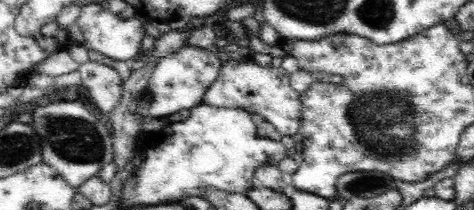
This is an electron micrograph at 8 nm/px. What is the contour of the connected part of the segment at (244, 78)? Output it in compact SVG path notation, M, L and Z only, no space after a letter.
M244 58L241 64L234 61L223 63L219 79L205 94L204 103L216 107L244 109L250 115L258 113L282 137L298 134L302 119L300 95L290 88L290 79L282 74L282 71L284 70L272 70L270 65L266 68L258 68L252 64L252 59L247 58Z

